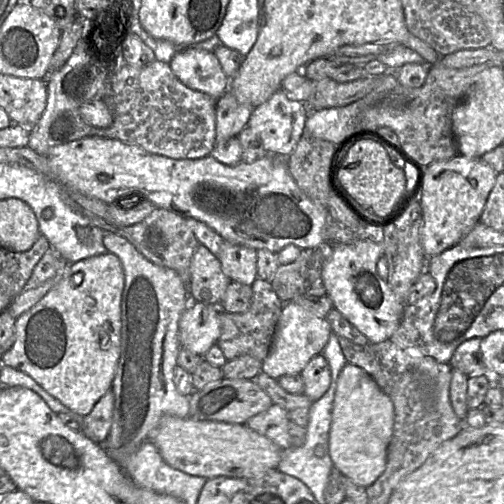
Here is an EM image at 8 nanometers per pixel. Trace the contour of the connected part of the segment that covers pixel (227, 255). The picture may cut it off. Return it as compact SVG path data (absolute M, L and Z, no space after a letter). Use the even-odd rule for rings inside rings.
M223 241L218 260L223 273L233 282L252 285L257 279L257 251Z

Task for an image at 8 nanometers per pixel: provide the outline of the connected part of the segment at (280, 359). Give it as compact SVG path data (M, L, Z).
M293 302L284 303L268 356L262 363L262 371L276 380L284 375L301 374L308 362L322 353L331 333L326 318L321 318Z

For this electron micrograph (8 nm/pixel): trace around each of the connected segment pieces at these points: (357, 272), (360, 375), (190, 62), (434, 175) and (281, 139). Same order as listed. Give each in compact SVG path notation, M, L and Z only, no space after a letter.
M381 236L351 244L325 246L325 251L322 280L333 307L370 343L389 340L399 326L405 304L397 300L387 281L376 271L377 261L384 253Z
M347 363L341 370L333 401L329 453L334 468L355 484L368 488L384 472L394 430L394 406L373 378Z
M186 48L173 56L169 66L186 87L206 93L215 100L229 89L230 79L213 51Z
M460 154L425 167L420 192L422 208L422 247L427 258L457 245L480 221L497 172L480 158Z
M280 89L266 102L253 109L247 126L259 137L267 154L288 157L304 135L305 123L309 114L310 109L305 103L289 99Z

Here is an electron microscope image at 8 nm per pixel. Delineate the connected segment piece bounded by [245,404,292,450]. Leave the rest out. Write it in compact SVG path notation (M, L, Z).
M272 404L266 411L251 417L245 425L251 430L270 439L279 448L292 446L288 434L289 411Z

